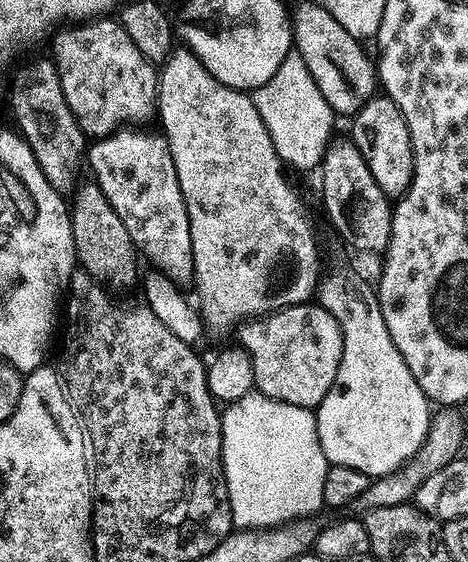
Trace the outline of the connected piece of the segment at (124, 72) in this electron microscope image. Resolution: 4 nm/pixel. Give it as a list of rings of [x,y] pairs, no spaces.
[[[109,20],[78,25],[74,34],[59,35],[53,46],[63,96],[77,123],[93,140],[120,131],[124,122],[145,122],[159,110],[159,74],[154,63],[139,52],[123,25],[105,21]]]

